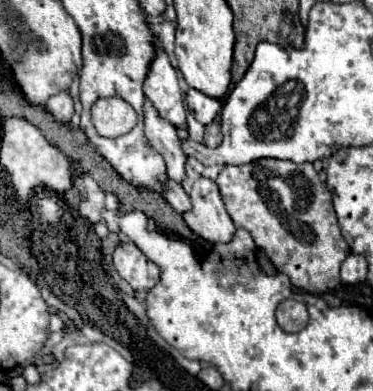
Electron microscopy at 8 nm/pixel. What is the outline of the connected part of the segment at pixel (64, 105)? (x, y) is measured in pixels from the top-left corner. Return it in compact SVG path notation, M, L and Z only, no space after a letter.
M61 91L61 93L57 93L57 95L53 95L49 101L47 101L47 105L45 105L45 109L49 111L49 113L53 113L53 117L57 119L57 121L69 121L71 119L71 115L73 115L73 97L71 97L71 93L69 91Z

